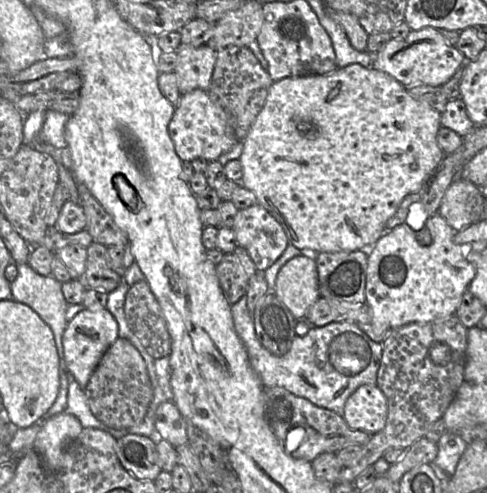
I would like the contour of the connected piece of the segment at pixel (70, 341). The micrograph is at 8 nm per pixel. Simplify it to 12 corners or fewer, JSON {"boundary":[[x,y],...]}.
{"boundary":[[107,309],[84,310],[62,336],[64,360],[84,389],[118,323]]}

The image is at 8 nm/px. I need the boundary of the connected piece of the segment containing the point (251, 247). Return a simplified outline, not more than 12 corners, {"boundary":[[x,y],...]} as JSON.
{"boundary":[[259,203],[239,210],[232,230],[260,272],[288,245]]}

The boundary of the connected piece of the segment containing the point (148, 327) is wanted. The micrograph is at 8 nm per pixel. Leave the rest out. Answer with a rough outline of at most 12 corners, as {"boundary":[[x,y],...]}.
{"boundary":[[145,279],[129,288],[128,327],[151,357],[171,354],[166,320]]}

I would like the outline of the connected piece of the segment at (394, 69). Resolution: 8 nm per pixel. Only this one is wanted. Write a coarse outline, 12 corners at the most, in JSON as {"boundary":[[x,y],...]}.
{"boundary":[[440,30],[391,38],[372,66],[406,88],[442,86],[467,60]]}

